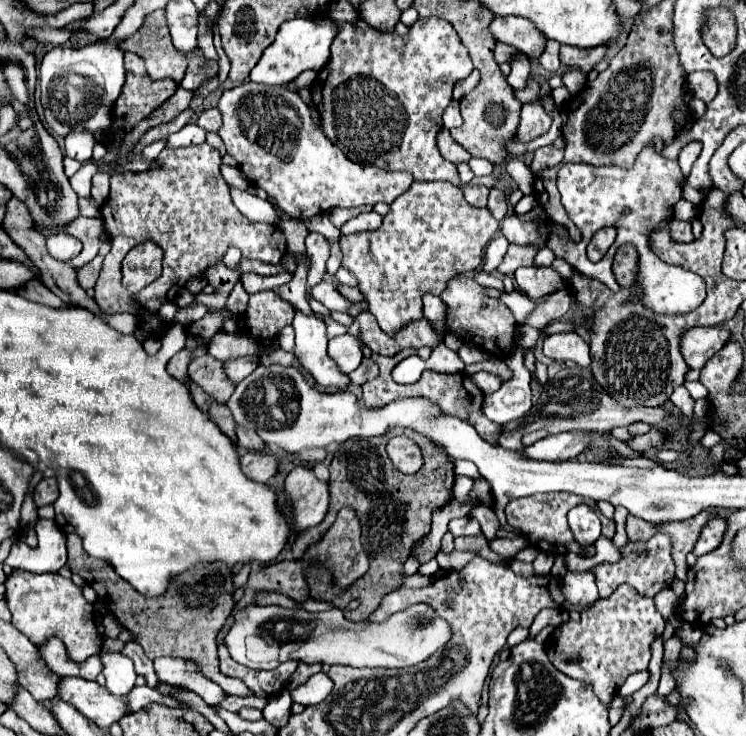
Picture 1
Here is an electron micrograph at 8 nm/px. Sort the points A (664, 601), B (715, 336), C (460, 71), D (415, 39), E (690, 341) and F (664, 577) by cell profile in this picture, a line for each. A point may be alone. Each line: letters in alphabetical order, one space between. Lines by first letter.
A
B E
C D
F

